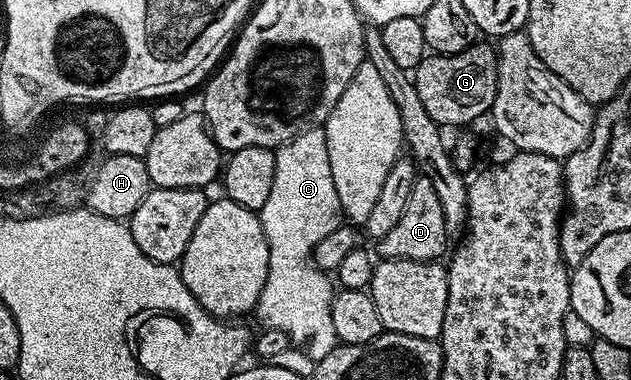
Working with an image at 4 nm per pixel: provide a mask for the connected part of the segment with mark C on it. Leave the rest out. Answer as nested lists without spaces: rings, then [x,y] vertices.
[[[309,127],[288,143],[275,148],[275,152],[274,185],[270,189],[270,197],[266,197],[266,205],[262,205],[258,212],[270,249],[270,265],[266,285],[256,303],[254,315],[255,318],[261,319],[264,327],[273,327],[290,336],[293,344],[297,348],[304,347],[305,353],[310,357],[309,360],[315,361],[326,357],[326,353],[330,353],[338,346],[334,333],[334,317],[330,317],[334,283],[312,261],[312,251],[318,245],[318,241],[322,241],[322,237],[330,237],[330,233],[334,233],[334,229],[341,226],[342,212],[338,201],[338,189],[334,189],[334,173],[330,173],[330,153],[326,149],[326,137],[320,127]]]

